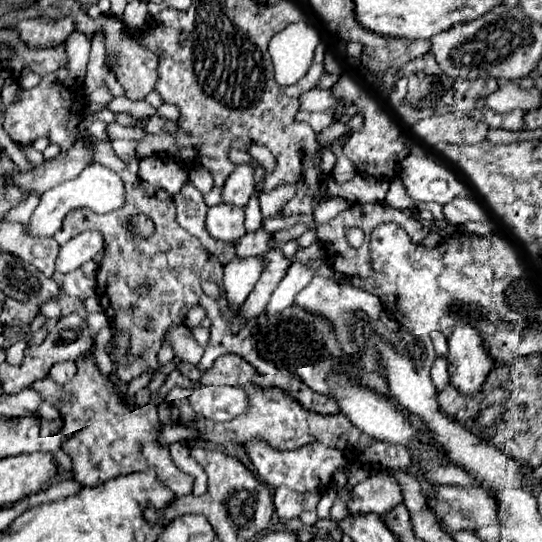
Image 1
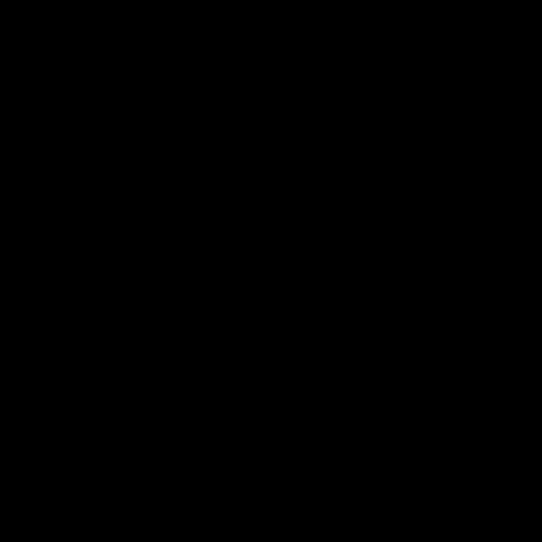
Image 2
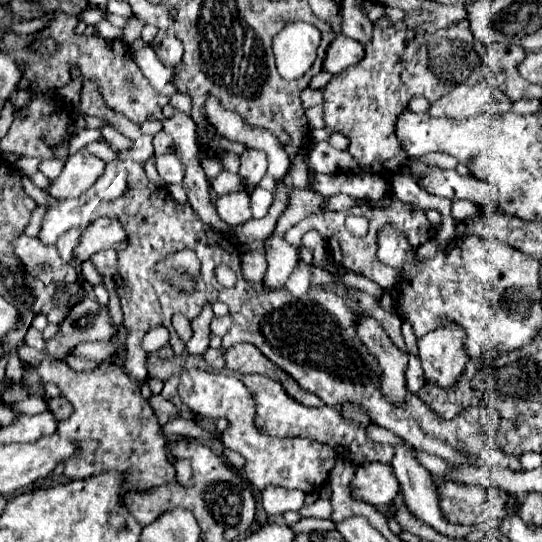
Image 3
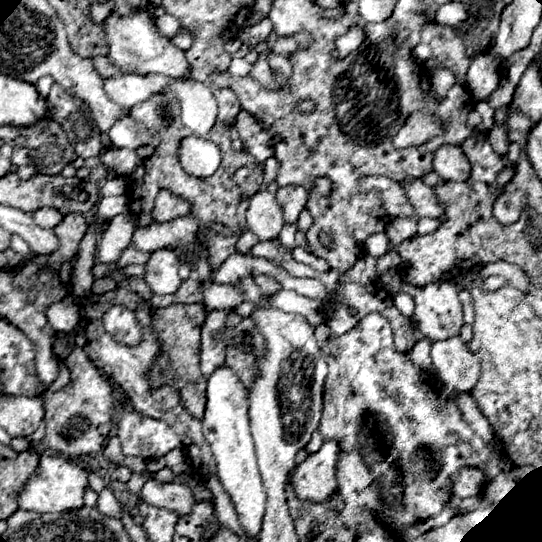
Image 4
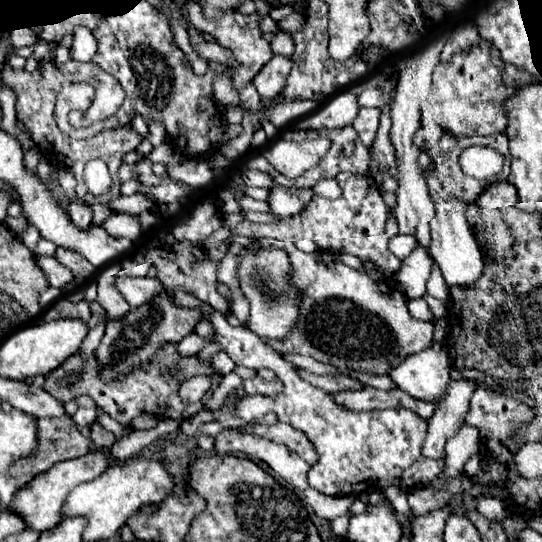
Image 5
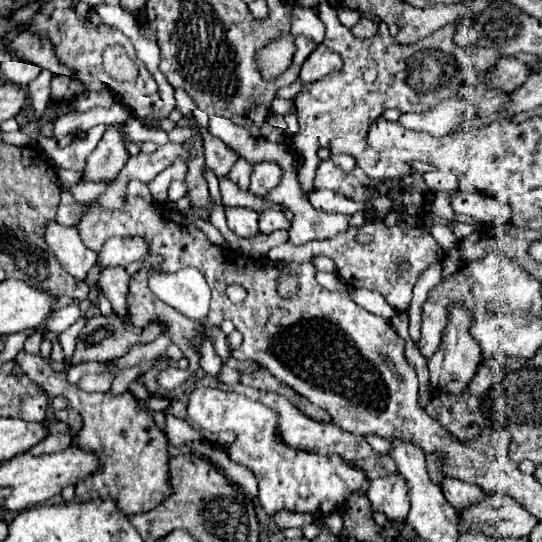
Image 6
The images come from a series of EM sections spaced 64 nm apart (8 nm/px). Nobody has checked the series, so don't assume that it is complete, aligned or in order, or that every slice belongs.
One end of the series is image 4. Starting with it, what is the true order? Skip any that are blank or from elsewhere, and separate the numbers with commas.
4, 1, 3, 6, 5

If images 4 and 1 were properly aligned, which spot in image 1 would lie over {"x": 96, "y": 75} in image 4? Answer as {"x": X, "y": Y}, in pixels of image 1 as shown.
{"x": 4, "y": 235}

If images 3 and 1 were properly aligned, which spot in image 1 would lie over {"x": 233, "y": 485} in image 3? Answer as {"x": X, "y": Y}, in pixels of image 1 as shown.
{"x": 246, "y": 490}

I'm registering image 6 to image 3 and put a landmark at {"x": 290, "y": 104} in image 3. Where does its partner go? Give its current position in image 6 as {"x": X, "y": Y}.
{"x": 269, "y": 114}

